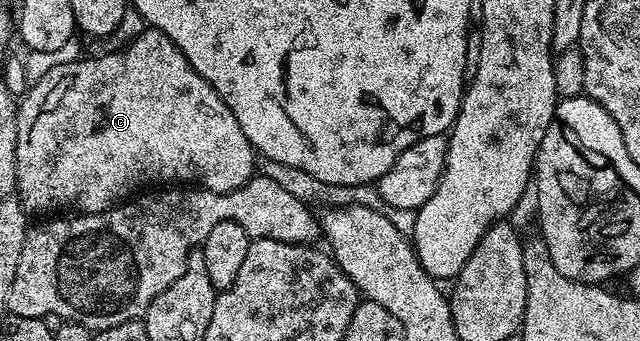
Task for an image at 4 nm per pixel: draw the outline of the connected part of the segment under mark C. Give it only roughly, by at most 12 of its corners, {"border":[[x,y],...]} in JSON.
{"border":[[152,27],[18,104],[27,213],[243,188],[236,114]]}

